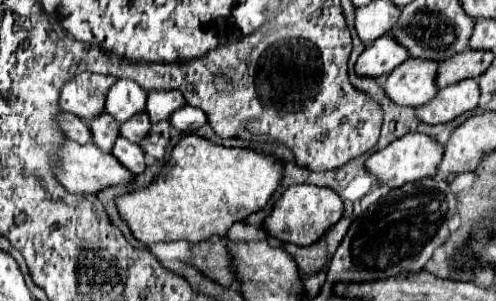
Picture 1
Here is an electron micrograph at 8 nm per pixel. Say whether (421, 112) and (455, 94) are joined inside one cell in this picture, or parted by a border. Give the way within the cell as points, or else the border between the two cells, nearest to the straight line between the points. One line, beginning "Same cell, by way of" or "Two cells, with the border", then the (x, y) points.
Same cell, by way of (438, 105)

